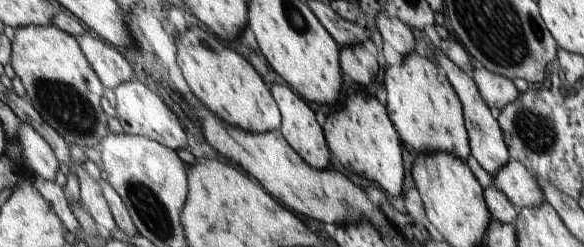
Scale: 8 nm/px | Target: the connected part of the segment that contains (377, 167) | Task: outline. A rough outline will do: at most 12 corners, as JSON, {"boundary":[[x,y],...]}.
{"boundary":[[363,88],[329,114],[333,161],[399,196],[403,142]]}

